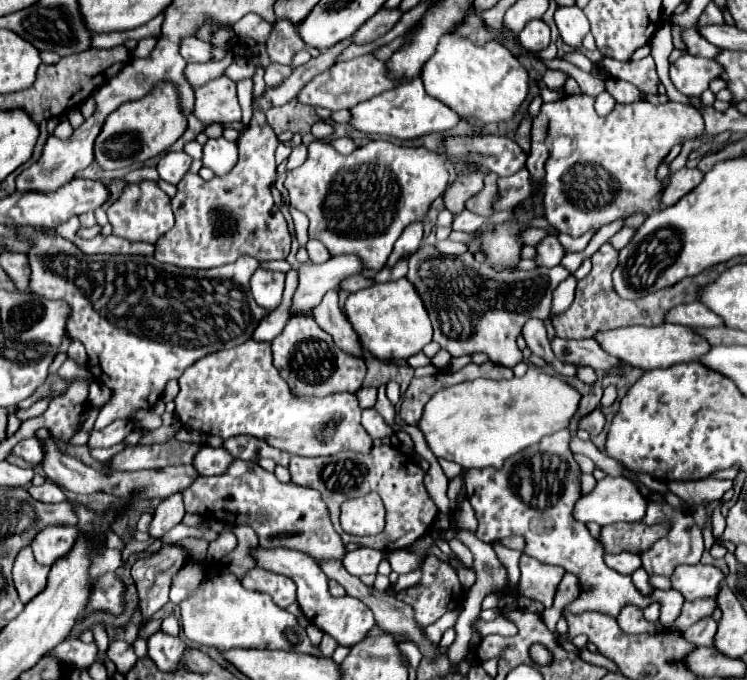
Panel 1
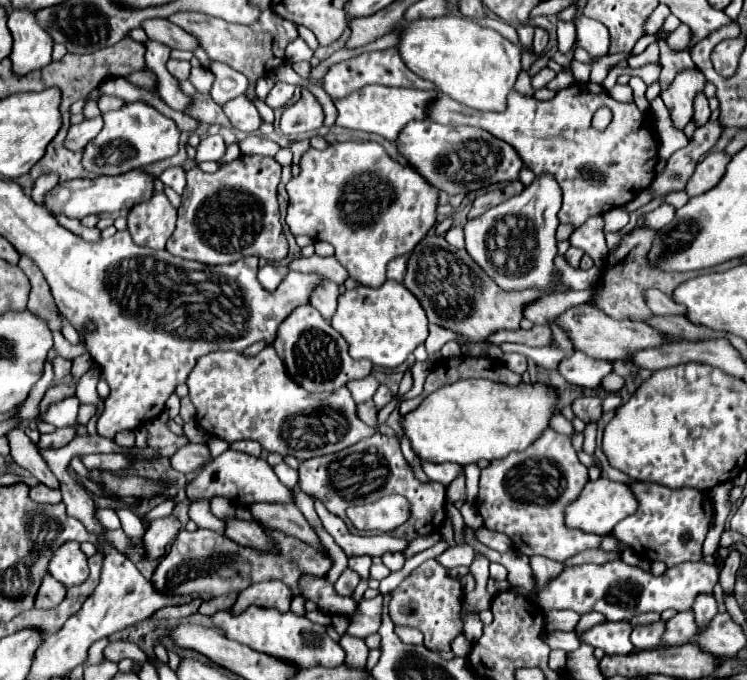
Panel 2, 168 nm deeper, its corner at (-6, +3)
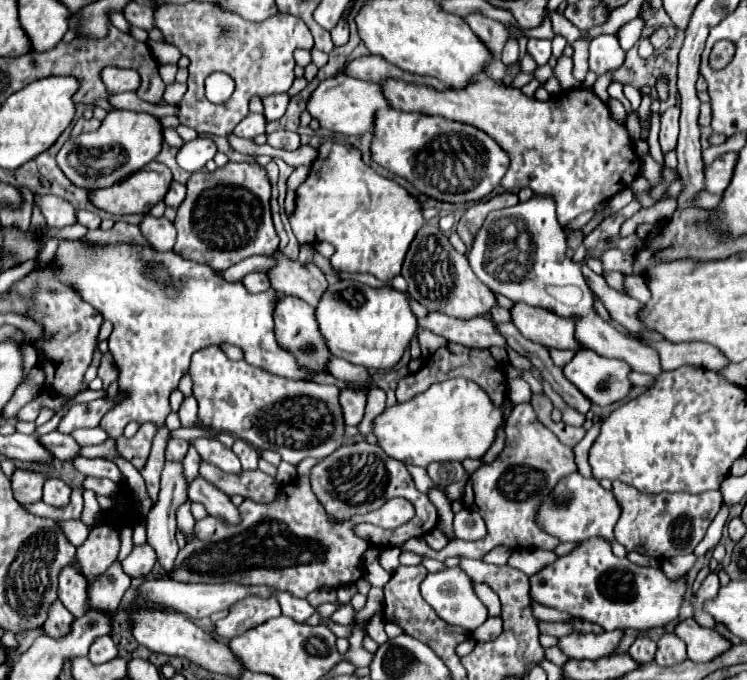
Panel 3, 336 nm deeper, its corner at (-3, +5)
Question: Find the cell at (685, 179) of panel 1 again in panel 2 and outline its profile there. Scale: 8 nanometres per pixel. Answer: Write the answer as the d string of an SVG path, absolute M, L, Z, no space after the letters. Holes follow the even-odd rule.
M709 152L699 162L699 166L695 168L695 174L687 182L687 190L685 192L689 196L699 196L699 194L705 194L711 188L715 188L719 184L719 180L723 178L729 160L731 160L731 156L725 154L725 152Z

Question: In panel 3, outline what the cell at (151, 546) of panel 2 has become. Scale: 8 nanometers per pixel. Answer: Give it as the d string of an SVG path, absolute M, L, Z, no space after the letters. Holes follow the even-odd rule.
M148 542L142 546L134 546L130 556L122 560L122 568L130 578L144 578L154 564L156 564L156 552Z

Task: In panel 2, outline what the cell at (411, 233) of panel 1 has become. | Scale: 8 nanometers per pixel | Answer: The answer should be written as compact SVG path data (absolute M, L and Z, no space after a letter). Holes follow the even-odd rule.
M407 256L397 258L397 260L391 260L389 266L387 266L387 278L401 282L403 280L403 274L405 274L405 264L407 264Z

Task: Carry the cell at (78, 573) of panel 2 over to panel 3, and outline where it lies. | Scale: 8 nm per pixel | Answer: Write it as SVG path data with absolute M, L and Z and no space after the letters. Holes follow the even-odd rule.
M72 564L62 568L60 572L60 584L58 584L58 598L68 608L68 612L74 614L74 618L80 618L86 612L86 586L88 582Z

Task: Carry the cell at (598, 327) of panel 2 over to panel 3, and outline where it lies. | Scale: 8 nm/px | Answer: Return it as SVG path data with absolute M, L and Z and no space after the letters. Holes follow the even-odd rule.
M518 302L512 308L512 322L522 332L524 338L544 344L546 348L560 348L560 350L582 350L576 344L576 320L572 316L556 316L554 312L528 306Z

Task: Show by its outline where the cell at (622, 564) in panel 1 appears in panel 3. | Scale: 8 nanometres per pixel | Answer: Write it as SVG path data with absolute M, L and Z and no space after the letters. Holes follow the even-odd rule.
M514 550L508 566L522 570L526 576L534 576L544 568L544 564L552 564L552 560L558 560L556 552L546 552L546 550Z

